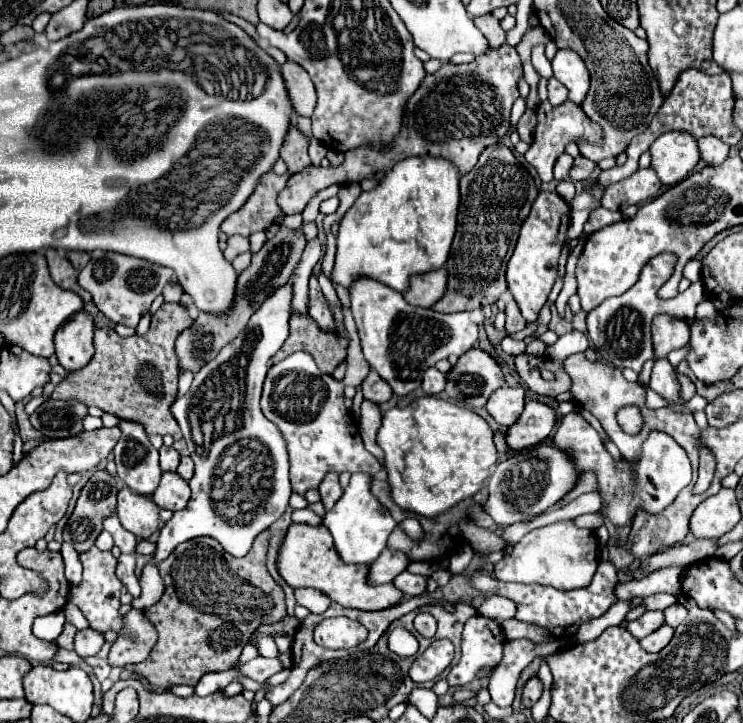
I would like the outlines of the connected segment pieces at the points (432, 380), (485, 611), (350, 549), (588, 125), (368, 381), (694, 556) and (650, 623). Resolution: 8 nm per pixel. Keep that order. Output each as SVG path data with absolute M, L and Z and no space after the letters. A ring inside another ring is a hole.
M430 367L424 375L424 381L422 381L422 389L426 395L438 395L444 391L444 385L446 385L446 375L440 373L436 367Z
M492 595L478 607L478 613L484 615L484 617L494 619L496 623L502 623L502 621L516 615L516 603L512 599L508 599L508 597Z
M352 473L348 489L340 497L340 501L334 505L334 509L324 515L324 525L332 533L334 547L336 547L336 551L338 551L338 555L340 555L340 559L344 563L370 565L376 559L376 555L384 549L386 539L390 535L390 529L388 529L388 525L384 521L382 523L378 521L376 527L374 527L374 509L386 509L386 507L382 507L374 499L374 495L370 493L370 475ZM380 545L382 545L382 549L378 549Z
M550 101L540 103L536 107L536 119L538 119L538 125L536 125L534 141L532 141L532 145L530 145L530 149L528 149L528 153L524 157L538 171L542 181L552 181L554 179L552 167L554 167L556 159L564 153L568 143L578 143L578 141L596 143L596 141L602 141L602 137L604 137L602 127L598 123L594 123L592 119L588 119L580 105L574 105L570 101L564 101L558 107L554 107Z
M370 371L368 377L362 381L362 391L364 391L364 397L374 403L384 403L394 395L388 383L382 381L380 375L376 375L376 371Z
M692 541L688 545L682 545L682 547L670 547L658 555L654 555L652 559L648 559L648 569L646 569L646 575L648 571L654 571L658 567L664 567L664 565L670 565L670 563L686 563L686 565L692 565L696 561L702 561L706 557L712 557L716 551L716 541Z
M646 611L642 617L622 623L622 627L626 631L630 631L636 639L642 639L642 637L650 635L652 631L656 631L662 625L664 625L664 613L662 611Z

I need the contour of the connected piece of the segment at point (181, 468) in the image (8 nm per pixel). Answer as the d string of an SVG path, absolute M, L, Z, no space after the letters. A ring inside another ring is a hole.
M182 457L182 459L180 459L180 465L178 465L176 471L178 471L180 477L184 477L186 481L190 481L190 477L194 475L194 461L192 461L190 457Z

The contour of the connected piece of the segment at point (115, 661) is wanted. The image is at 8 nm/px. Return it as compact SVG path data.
M130 609L126 613L126 621L128 621L126 631L132 629L136 635L134 639L130 639L128 635L118 635L108 655L110 667L126 667L142 663L158 639L156 627L150 625L142 609Z

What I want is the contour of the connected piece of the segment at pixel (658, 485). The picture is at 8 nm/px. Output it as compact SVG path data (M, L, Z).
M572 411L564 415L552 443L572 457L578 475L586 471L596 475L596 491L602 497L602 509L598 513L616 527L626 527L628 523L632 523L638 511L652 515L662 513L692 479L690 459L686 451L672 439L672 435L664 431L648 433L646 441L640 447L640 457L636 463L630 463L626 459L616 461L606 451L598 431L578 411Z

